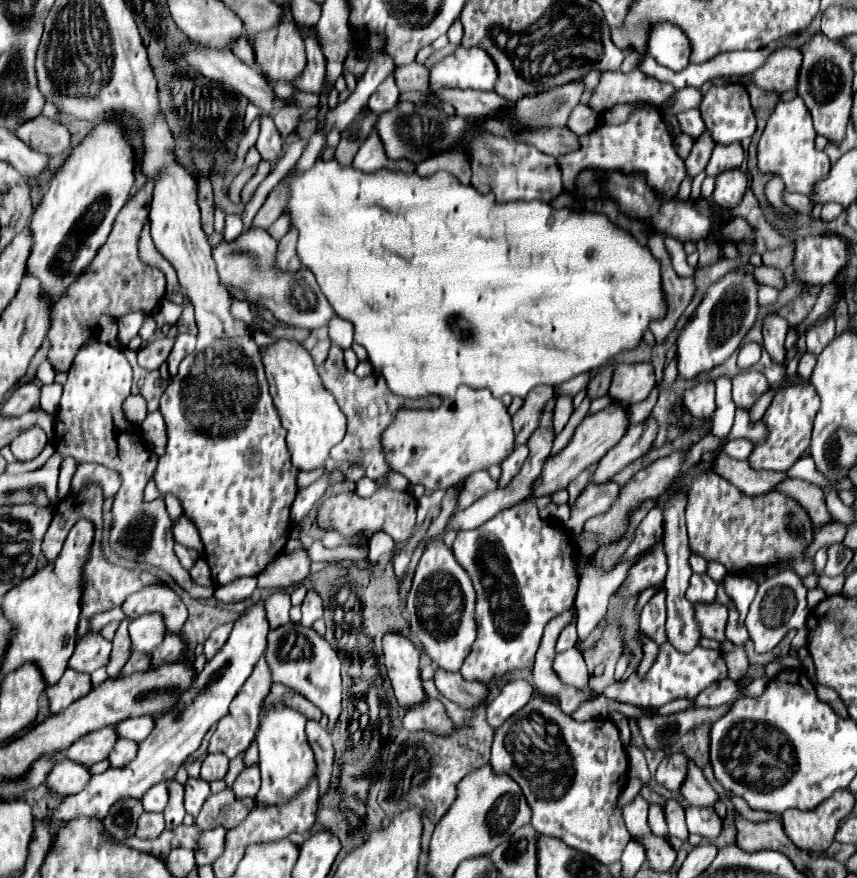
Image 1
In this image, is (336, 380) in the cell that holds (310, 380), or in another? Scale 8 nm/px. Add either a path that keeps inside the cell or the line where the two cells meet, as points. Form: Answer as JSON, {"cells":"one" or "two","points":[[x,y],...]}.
{"cells":"two","points":[[317,366],[321,380],[333,393],[336,403],[347,417],[347,433],[342,442],[330,451],[330,459]]}

